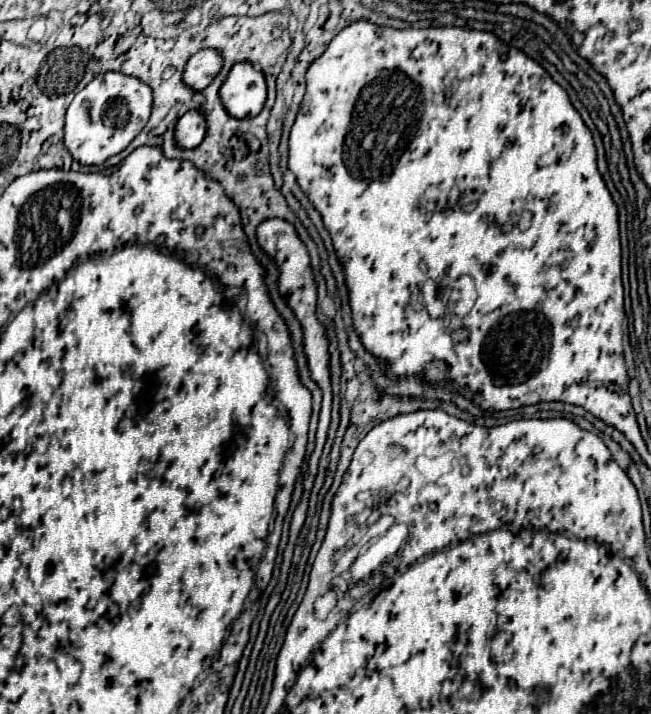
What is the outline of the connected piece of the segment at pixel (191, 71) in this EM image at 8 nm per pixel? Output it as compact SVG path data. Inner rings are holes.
M214 48L196 52L186 64L184 80L186 80L186 84L190 84L190 88L200 92L218 76L218 72L222 70L222 64L224 64L224 58Z

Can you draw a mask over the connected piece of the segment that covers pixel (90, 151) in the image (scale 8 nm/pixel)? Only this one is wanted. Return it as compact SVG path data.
M106 72L96 76L84 90L80 90L66 112L64 126L64 146L80 164L102 164L114 154L120 154L146 126L152 112L152 88L134 76L126 76L120 72Z

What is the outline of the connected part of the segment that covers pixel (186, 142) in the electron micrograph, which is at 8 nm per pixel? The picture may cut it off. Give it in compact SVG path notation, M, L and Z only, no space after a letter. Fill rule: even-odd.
M190 110L176 124L176 144L180 148L196 148L206 138L206 130L206 116L200 110Z

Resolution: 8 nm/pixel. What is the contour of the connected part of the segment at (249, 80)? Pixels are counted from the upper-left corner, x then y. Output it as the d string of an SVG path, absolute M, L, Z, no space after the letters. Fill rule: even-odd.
M236 64L222 84L222 102L234 118L254 118L266 102L266 80L252 64Z

